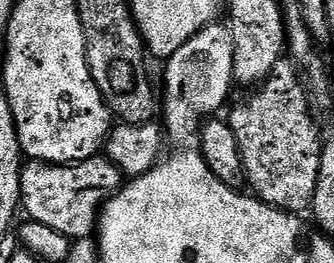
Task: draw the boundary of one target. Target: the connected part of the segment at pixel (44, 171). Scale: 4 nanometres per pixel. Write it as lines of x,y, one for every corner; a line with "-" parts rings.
98,154
90,158
90,160
85,160
82,164
43,164
39,160
29,160
28,163
22,167
21,170
21,204
23,205
29,213
27,213
28,219
38,220
46,226
51,226
52,230
57,230
60,234
68,236
70,238
89,238
98,231
99,221
101,219
101,209
109,203
112,196
116,196
119,189
123,184
123,173
112,160
106,158
104,155

